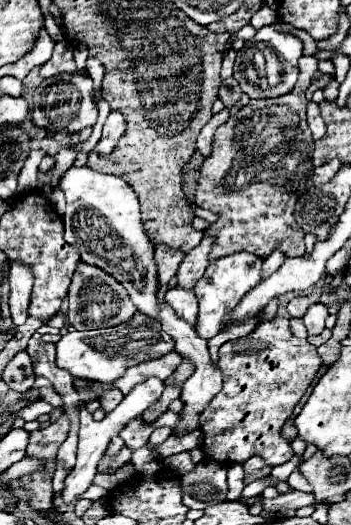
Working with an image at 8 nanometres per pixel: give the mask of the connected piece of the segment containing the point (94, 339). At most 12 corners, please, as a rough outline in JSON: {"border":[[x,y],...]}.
{"border":[[137,311],[113,327],[69,329],[57,367],[113,383],[171,353],[175,339]]}

